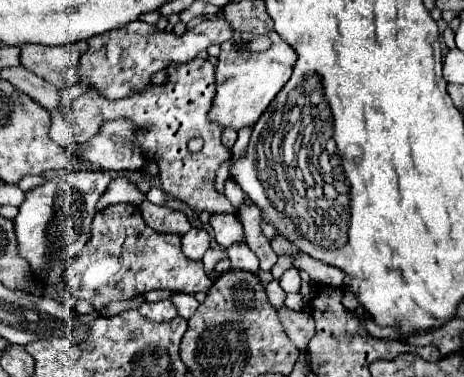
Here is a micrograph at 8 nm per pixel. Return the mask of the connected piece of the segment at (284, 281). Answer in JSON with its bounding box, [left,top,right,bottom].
[280,267,300,293]

